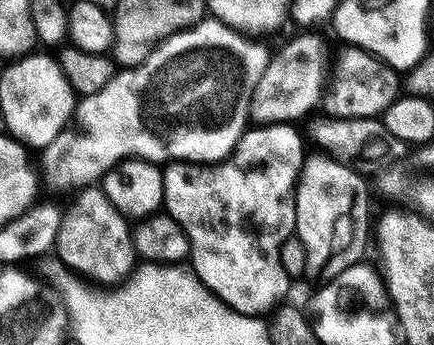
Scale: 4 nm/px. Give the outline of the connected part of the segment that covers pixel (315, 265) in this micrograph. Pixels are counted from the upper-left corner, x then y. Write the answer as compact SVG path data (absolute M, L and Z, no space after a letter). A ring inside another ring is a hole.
M326 155L315 156L319 157L308 156L299 172L299 186L295 188L294 236L305 243L307 273L315 273L316 282L326 283L364 260L371 201L367 198L364 174L358 168L343 165Z

